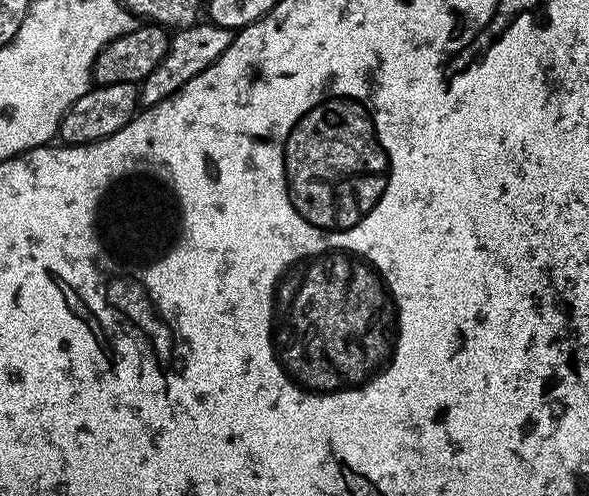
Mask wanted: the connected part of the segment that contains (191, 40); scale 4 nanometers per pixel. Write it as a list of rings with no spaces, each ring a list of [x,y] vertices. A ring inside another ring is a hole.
[[[198,21],[189,27],[174,30],[163,61],[159,61],[159,65],[155,65],[155,69],[151,69],[149,76],[139,84],[140,106],[154,107],[159,105],[159,101],[183,89],[183,85],[191,81],[191,77],[203,73],[203,69],[207,69],[219,57],[223,57],[223,53],[227,53],[227,49],[233,44],[233,37],[234,32],[208,21]]]

